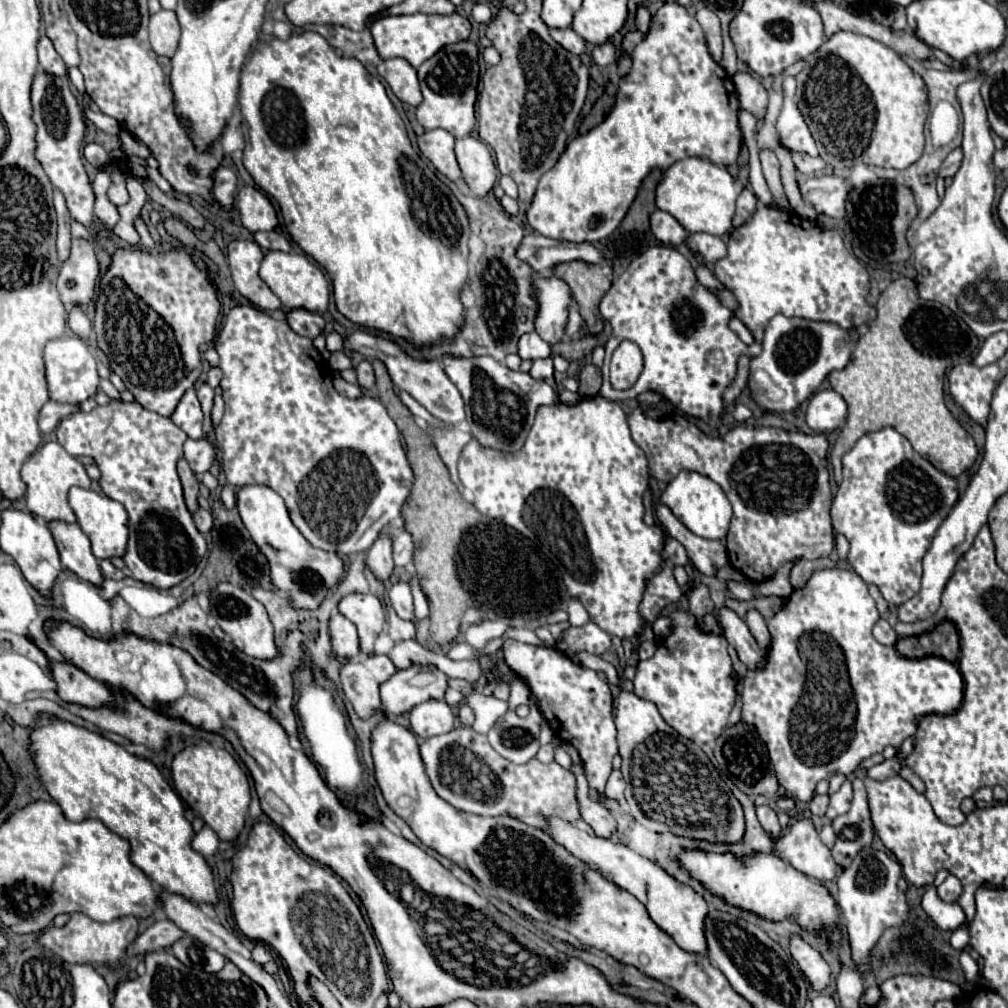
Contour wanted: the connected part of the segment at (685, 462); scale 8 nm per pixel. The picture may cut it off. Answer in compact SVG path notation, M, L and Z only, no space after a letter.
M641 408L627 414L631 438L647 456L649 474L671 482L681 468L717 482L733 506L727 552L731 566L751 582L763 582L791 560L829 558L835 548L831 526L831 486L827 464L827 436L783 428L737 426L723 438L705 436L685 416L665 420L647 418Z

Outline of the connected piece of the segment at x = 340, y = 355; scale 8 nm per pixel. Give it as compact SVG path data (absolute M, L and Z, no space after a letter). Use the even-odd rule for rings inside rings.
M333 352L331 358L329 358L329 366L333 370L341 372L341 370L347 370L351 366L351 360L345 356L345 352Z

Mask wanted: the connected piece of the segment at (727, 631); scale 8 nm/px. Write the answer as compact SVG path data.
M721 606L717 610L717 622L723 628L723 636L737 650L741 662L745 662L749 670L757 670L765 666L765 652L759 650L747 624L731 608Z

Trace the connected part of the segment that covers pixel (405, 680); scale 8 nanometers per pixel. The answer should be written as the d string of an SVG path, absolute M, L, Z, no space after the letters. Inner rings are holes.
M409 666L407 670L397 670L379 686L381 710L389 716L405 714L431 698L441 700L445 688L447 678L435 666Z

